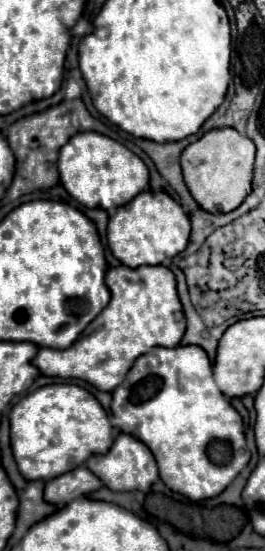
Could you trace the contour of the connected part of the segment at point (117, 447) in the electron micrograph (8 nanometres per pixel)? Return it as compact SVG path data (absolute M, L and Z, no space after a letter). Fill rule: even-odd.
M119 434L117 440L113 442L111 450L105 456L91 456L85 466L113 492L133 492L133 490L141 490L147 492L151 488L151 484L159 478L157 474L157 464L153 460L153 454L149 452L149 448L145 448L145 444L141 444L141 440L129 436L129 434Z

